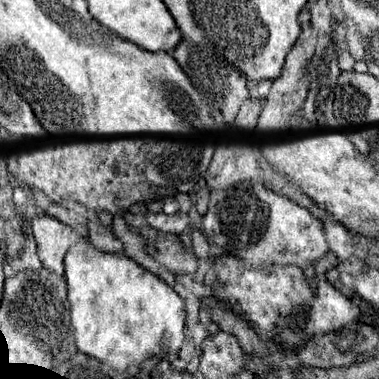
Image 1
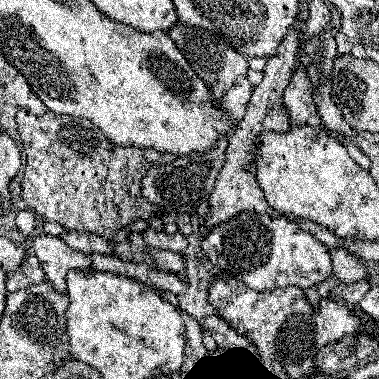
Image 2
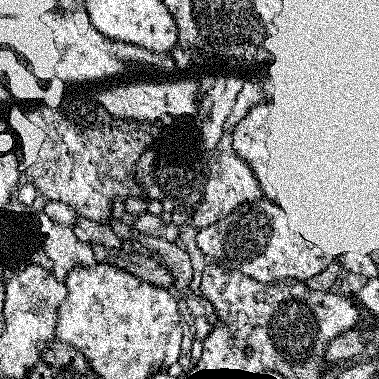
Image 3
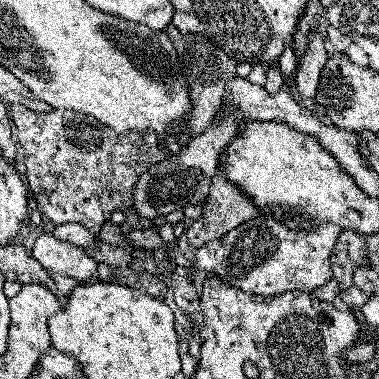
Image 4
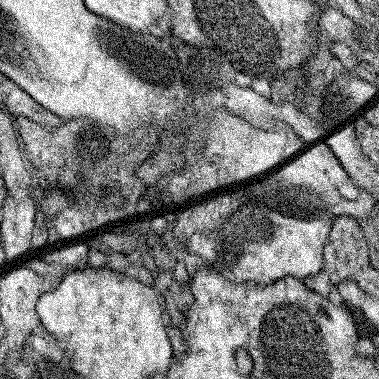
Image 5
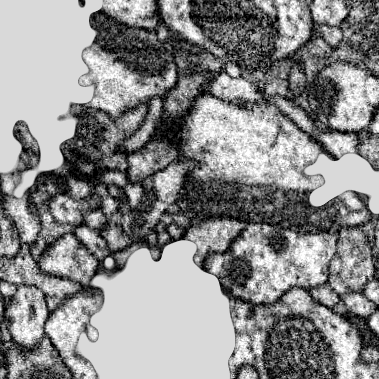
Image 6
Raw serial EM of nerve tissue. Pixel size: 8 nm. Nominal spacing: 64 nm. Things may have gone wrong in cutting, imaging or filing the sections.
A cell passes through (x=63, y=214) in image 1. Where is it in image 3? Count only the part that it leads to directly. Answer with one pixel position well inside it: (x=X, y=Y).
(x=89, y=232)

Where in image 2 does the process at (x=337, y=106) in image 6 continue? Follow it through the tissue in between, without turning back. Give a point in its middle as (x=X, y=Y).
(x=367, y=99)

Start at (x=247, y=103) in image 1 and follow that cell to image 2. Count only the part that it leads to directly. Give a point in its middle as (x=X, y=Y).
(x=237, y=99)

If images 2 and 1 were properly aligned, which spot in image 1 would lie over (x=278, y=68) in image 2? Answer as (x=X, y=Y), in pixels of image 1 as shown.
(x=281, y=92)

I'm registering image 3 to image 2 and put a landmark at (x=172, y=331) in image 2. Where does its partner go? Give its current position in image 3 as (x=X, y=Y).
(x=170, y=320)

